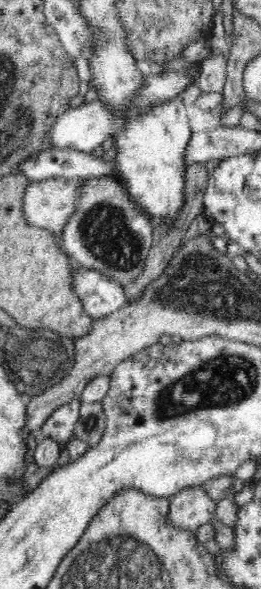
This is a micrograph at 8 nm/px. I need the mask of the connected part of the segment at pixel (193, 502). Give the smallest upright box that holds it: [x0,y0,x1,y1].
[169,486,217,532]

